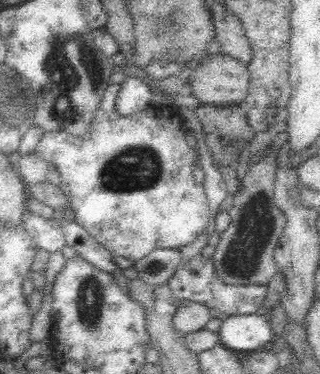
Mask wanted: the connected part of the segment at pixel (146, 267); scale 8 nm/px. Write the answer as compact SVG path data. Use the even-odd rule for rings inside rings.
M157 249L150 252L134 264L133 268L138 272L137 278L152 288L167 284L174 276L176 268L182 264L180 253L181 250L176 249Z

